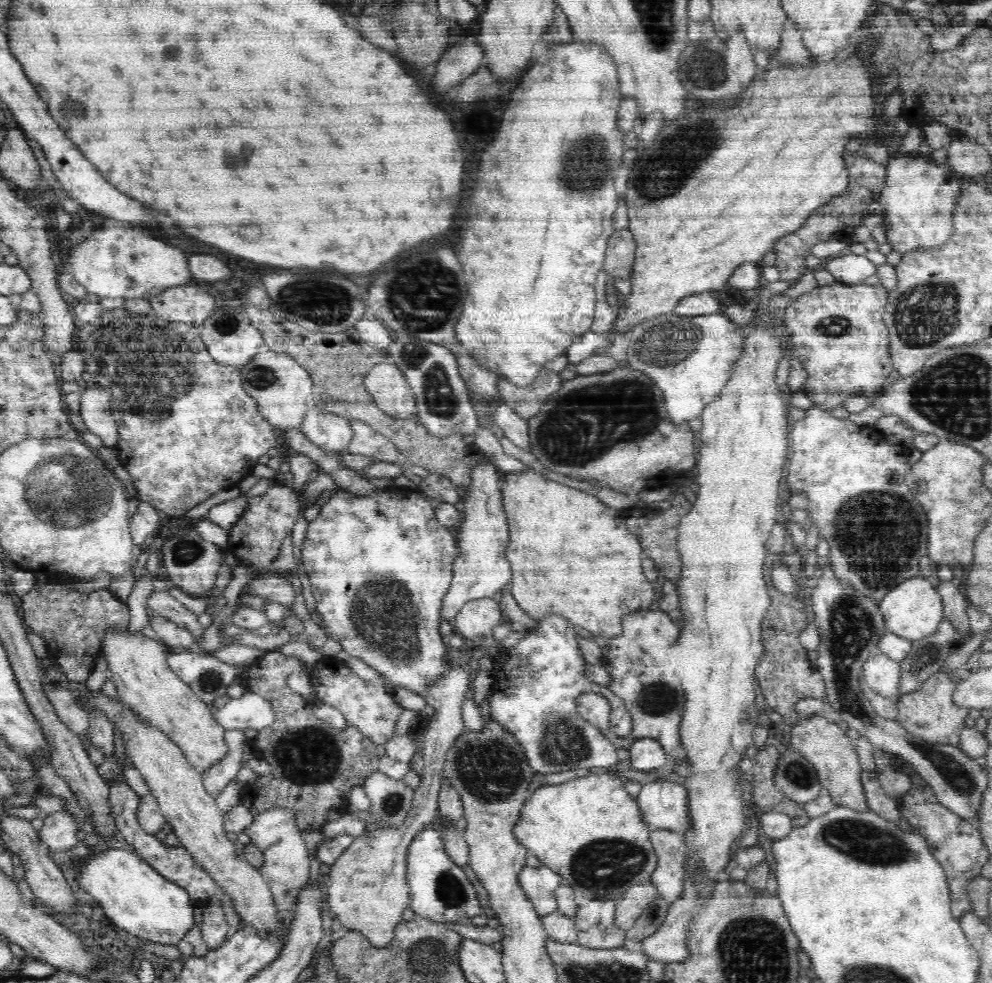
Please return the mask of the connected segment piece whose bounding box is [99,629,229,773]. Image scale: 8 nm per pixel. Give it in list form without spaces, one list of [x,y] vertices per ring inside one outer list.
[[[108,630],[99,657],[106,660],[119,698],[135,716],[162,731],[185,754],[194,768],[203,773],[226,756],[225,730],[213,716],[214,709],[193,693],[174,671],[170,670],[167,655],[170,649],[162,642],[154,641],[142,633]]]

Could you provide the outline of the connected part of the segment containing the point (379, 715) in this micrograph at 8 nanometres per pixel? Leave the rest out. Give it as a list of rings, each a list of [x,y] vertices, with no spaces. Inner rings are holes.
[[[324,656],[307,672],[315,686],[315,696],[324,704],[339,710],[347,724],[354,725],[374,745],[386,745],[394,737],[394,725],[403,708],[394,701],[394,692],[378,682],[366,682],[363,677],[346,667],[336,656]]]

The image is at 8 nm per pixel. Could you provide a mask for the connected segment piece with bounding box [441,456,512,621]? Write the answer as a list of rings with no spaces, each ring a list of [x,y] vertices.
[[[492,456],[484,458],[472,468],[470,472],[470,494],[464,498],[464,524],[458,532],[458,556],[452,564],[452,586],[449,586],[448,593],[442,603],[442,620],[454,620],[459,610],[468,601],[479,600],[482,597],[492,597],[494,593],[501,590],[506,582],[511,582],[511,564],[504,556],[507,545],[510,542],[510,528],[507,516],[505,515],[503,495],[498,488],[497,464]]]

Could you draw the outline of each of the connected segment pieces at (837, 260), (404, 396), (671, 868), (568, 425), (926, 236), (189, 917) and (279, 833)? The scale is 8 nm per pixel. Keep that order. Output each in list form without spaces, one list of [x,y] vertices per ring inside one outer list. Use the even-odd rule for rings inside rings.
[[[851,252],[832,257],[826,264],[826,270],[834,276],[836,282],[846,285],[862,284],[868,276],[877,274],[877,266],[868,258]]]
[[[375,364],[366,374],[366,390],[387,415],[395,419],[415,417],[415,396],[396,364]]]
[[[671,830],[650,831],[651,843],[657,853],[657,863],[650,881],[657,887],[660,896],[669,903],[678,900],[685,888],[683,838]]]
[[[618,366],[605,373],[594,373],[591,375],[578,375],[577,377],[565,380],[561,387],[550,395],[535,417],[527,419],[528,436],[530,441],[529,451],[538,459],[538,462],[548,470],[562,474],[574,480],[581,480],[587,483],[600,483],[620,494],[639,494],[647,488],[647,480],[658,477],[666,470],[690,471],[696,463],[696,434],[690,429],[688,422],[680,421],[674,423],[670,419],[658,391],[657,384],[644,372],[632,369],[630,366]]]
[[[891,157],[887,162],[886,184],[878,198],[884,208],[882,226],[887,244],[898,254],[916,248],[946,246],[951,236],[951,213],[960,198],[961,178],[947,163],[930,164],[924,158]]]
[[[108,848],[90,855],[79,872],[80,890],[94,898],[94,905],[102,908],[125,939],[177,946],[195,925],[189,893],[176,881],[162,876],[137,853]]]
[[[272,805],[266,812],[255,816],[252,824],[243,831],[263,854],[261,875],[268,880],[278,910],[282,913],[293,910],[300,890],[306,886],[310,878],[310,856],[302,840],[302,830],[296,823],[296,813],[286,805]]]

